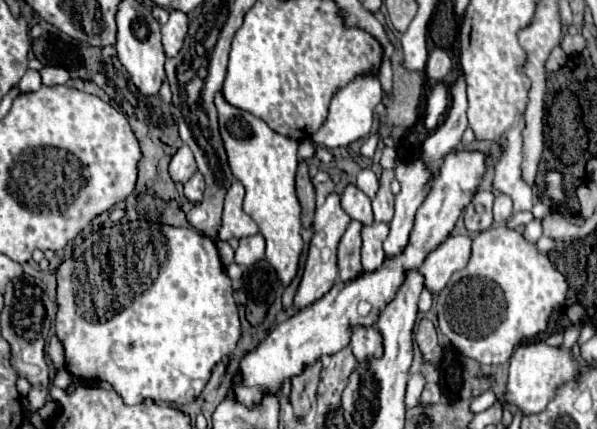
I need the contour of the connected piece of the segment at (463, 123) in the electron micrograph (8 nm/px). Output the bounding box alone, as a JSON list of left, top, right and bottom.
[420,76,468,178]

